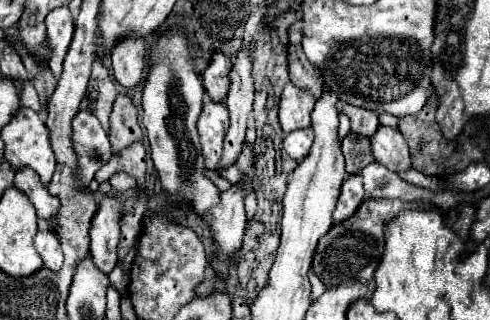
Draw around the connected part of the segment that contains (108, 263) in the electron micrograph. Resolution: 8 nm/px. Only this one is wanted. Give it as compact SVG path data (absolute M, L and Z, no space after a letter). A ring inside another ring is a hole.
M114 196L102 200L100 210L92 218L90 226L90 252L92 260L104 274L110 274L116 266L116 246L120 240L120 216L122 202Z

